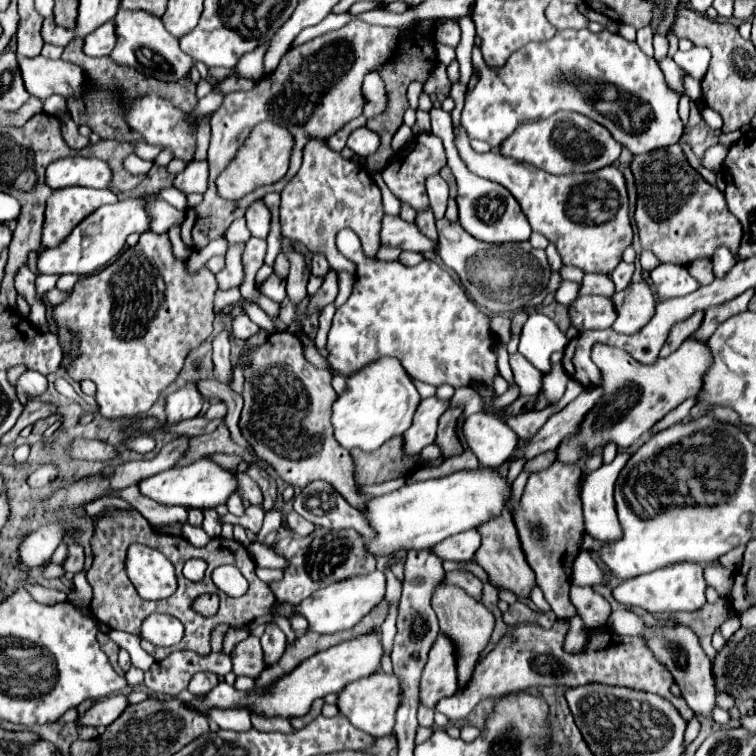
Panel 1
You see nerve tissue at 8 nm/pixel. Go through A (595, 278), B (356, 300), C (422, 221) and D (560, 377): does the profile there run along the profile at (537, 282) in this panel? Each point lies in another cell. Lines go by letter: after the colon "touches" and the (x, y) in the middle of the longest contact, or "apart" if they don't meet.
A: apart
B: touches (471, 298)
C: touches (436, 229)
D: apart

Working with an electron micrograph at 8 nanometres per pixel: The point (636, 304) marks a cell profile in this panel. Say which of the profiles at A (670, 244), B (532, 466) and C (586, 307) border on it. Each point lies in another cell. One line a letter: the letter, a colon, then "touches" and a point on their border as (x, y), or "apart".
A: apart
B: apart
C: touches (614, 312)

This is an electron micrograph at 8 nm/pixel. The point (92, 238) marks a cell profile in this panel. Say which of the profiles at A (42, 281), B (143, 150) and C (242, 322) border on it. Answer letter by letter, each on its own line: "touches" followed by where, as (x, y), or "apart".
A: touches (49, 274)
B: apart
C: apart

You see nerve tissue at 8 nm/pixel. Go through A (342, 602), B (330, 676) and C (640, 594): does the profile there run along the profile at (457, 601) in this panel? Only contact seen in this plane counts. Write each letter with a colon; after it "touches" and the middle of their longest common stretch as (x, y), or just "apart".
A: apart
B: apart
C: apart

